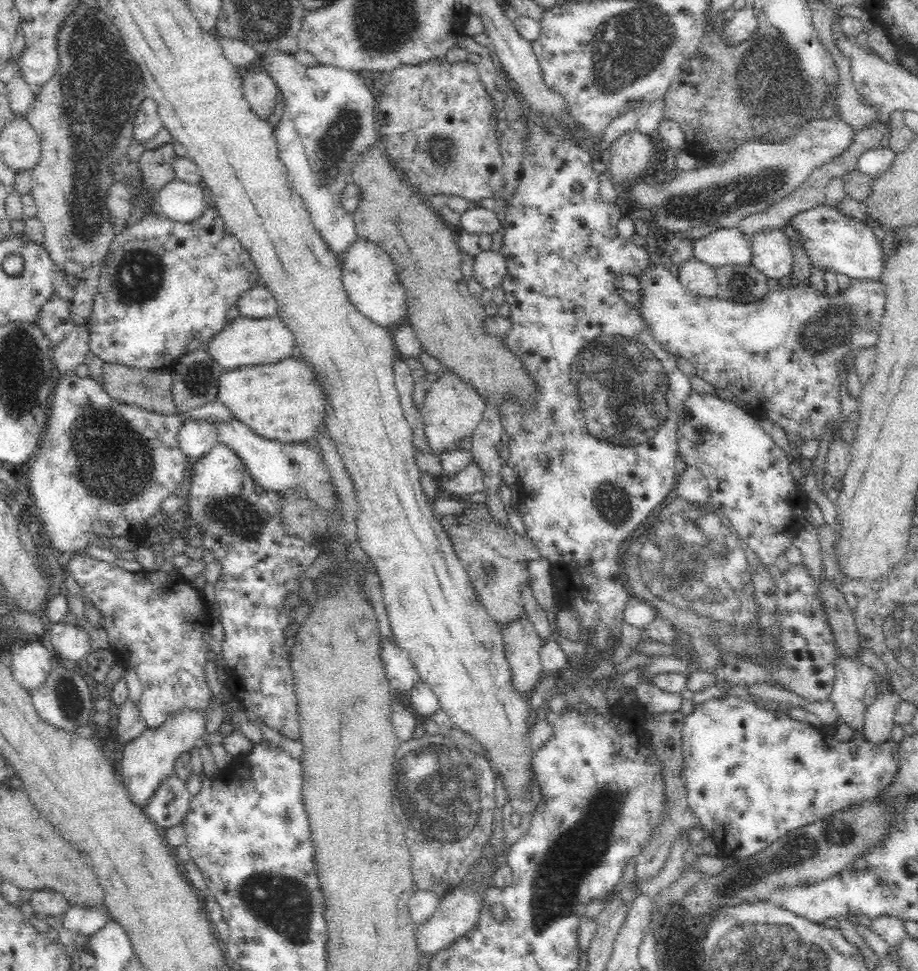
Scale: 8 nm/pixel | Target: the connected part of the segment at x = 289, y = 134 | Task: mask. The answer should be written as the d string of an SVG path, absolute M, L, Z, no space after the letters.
M265 50L258 54L257 62L262 62L264 70L276 81L284 99L282 120L278 128L273 130L279 159L290 175L294 190L302 197L310 211L314 228L330 245L330 249L340 256L357 237L354 213L342 207L342 193L346 186L352 183L354 168L364 163L372 148L379 144L378 125L374 116L377 95L370 91L365 78L359 72L318 63L303 65L296 59L295 53Z

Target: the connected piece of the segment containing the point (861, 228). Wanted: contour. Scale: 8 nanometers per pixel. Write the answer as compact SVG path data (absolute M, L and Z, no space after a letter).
M819 204L797 212L787 220L786 229L797 236L797 244L803 250L813 268L846 274L850 279L870 278L879 280L885 260L882 247L866 222L842 214L835 206Z

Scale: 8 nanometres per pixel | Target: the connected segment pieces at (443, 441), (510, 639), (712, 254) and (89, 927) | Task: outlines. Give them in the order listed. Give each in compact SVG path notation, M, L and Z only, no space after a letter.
M448 369L437 375L436 381L427 386L425 400L418 408L425 423L426 437L432 447L432 454L436 456L455 448L459 441L471 439L487 408L487 402Z
M527 616L504 626L502 634L511 688L519 696L530 697L538 680L545 675L538 658L542 639Z
M734 228L714 229L691 242L692 256L711 267L750 265L751 239Z
M70 906L59 919L66 932L88 939L105 926L108 922L106 916L106 911L100 913L93 909Z

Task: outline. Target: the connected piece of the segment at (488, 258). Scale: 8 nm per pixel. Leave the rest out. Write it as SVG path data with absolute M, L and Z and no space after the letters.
M483 250L474 258L473 276L484 285L484 288L494 289L508 274L508 263L502 250Z

